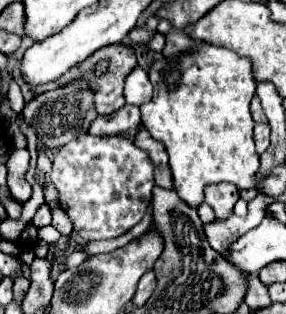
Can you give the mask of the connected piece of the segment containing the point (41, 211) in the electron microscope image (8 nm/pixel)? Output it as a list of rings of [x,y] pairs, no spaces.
[[[41,205],[41,207],[37,209],[35,217],[33,217],[33,225],[35,225],[35,227],[45,227],[45,225],[49,225],[49,223],[51,223],[51,211],[49,211],[47,205]]]

